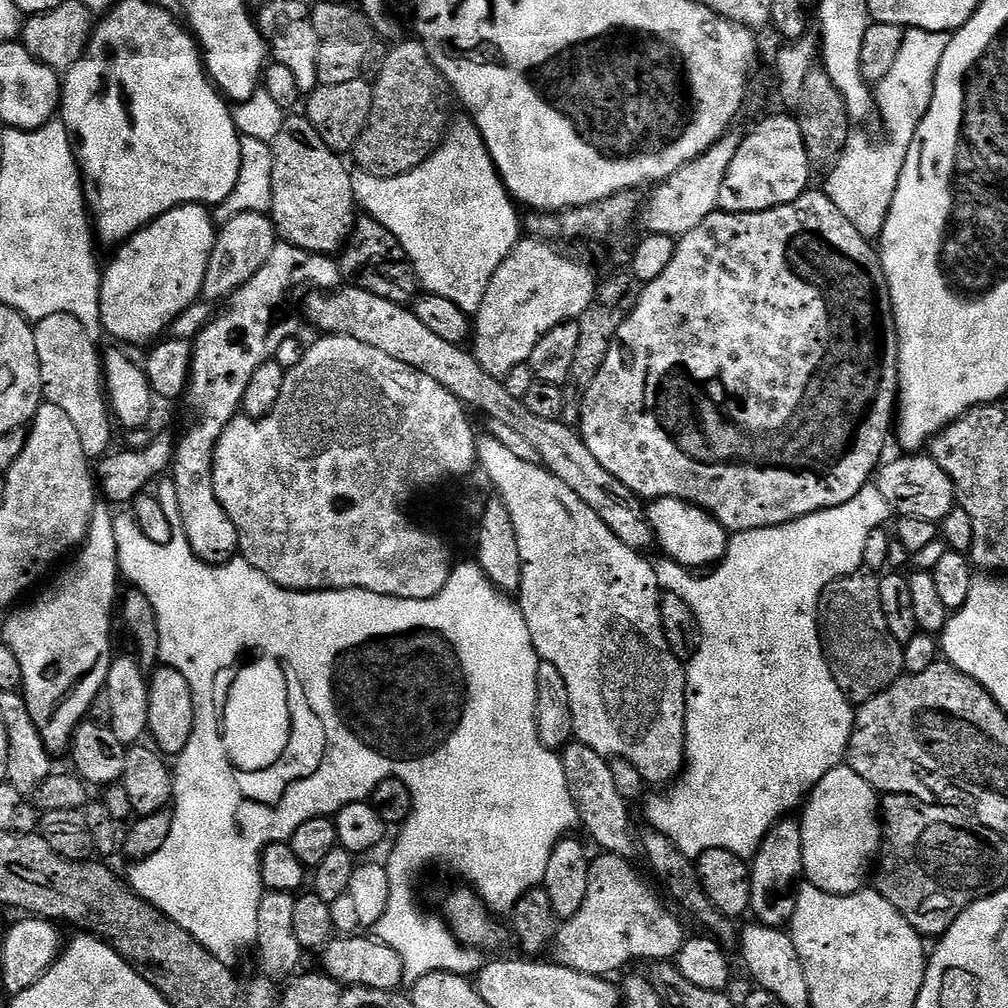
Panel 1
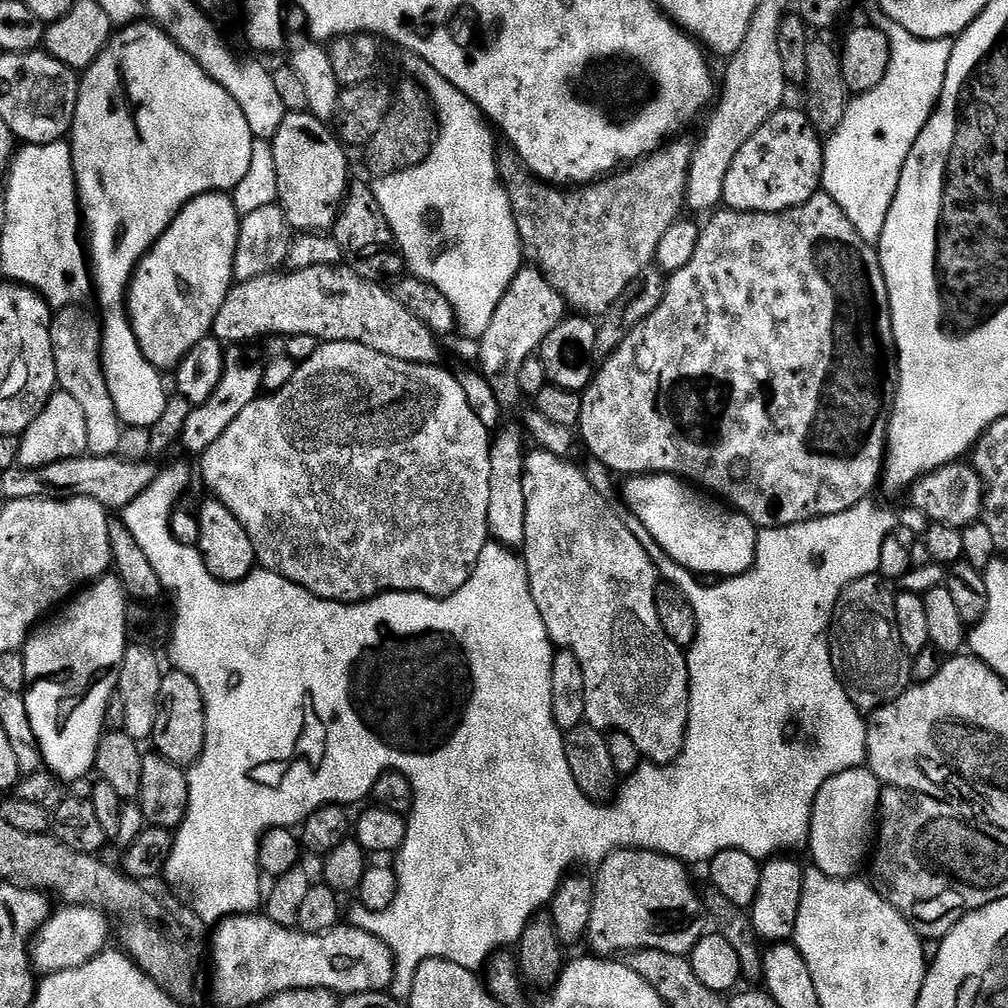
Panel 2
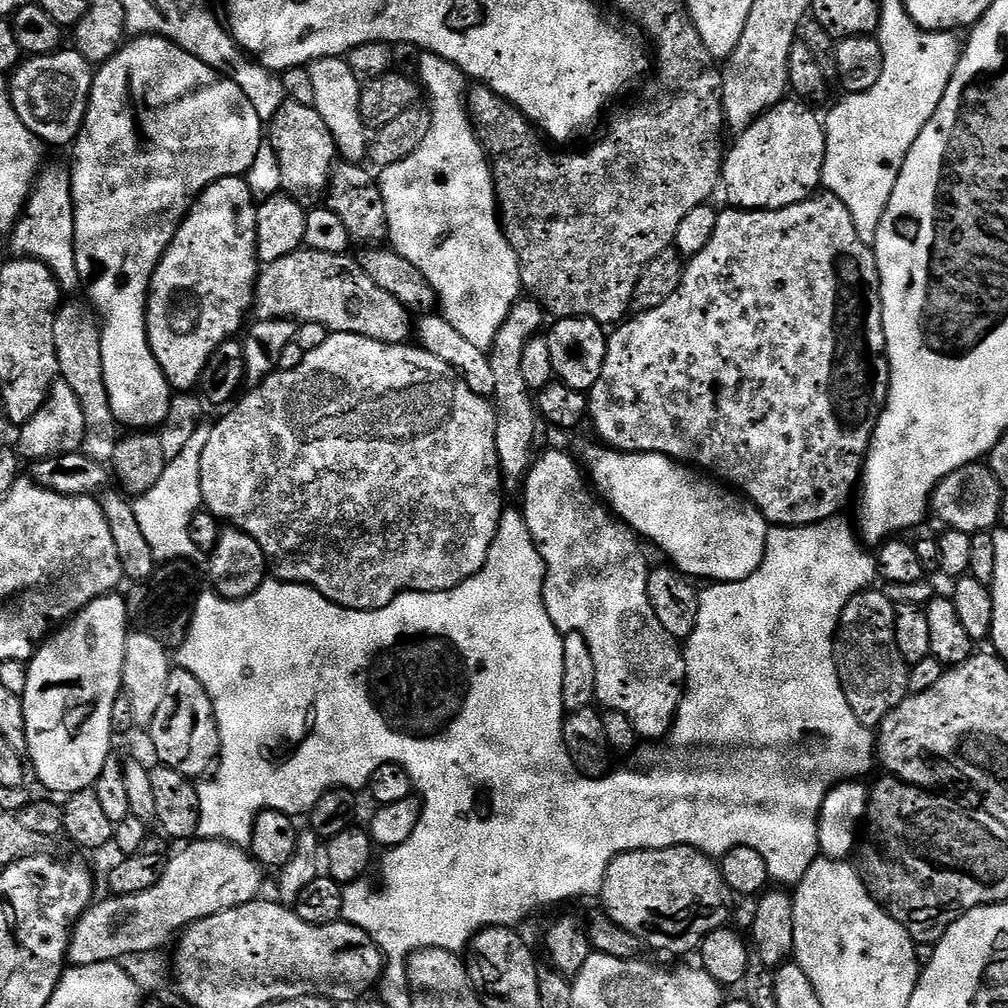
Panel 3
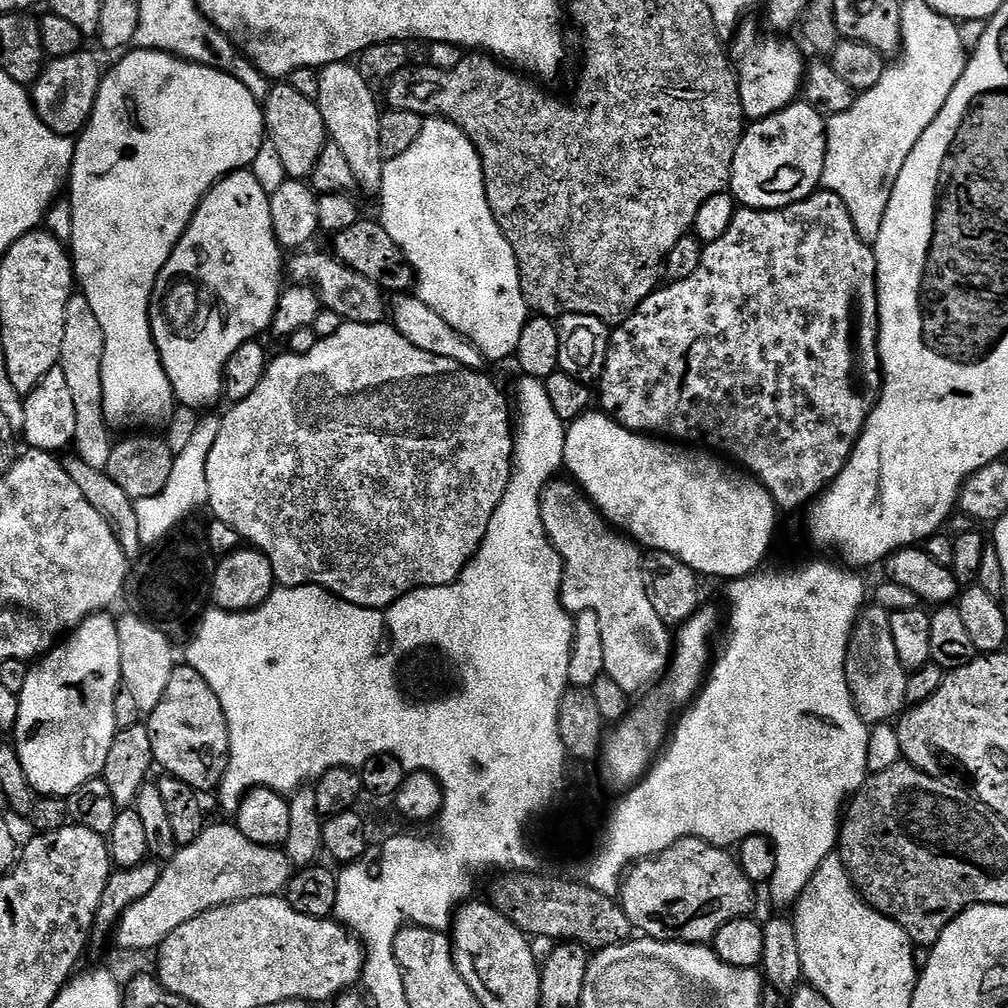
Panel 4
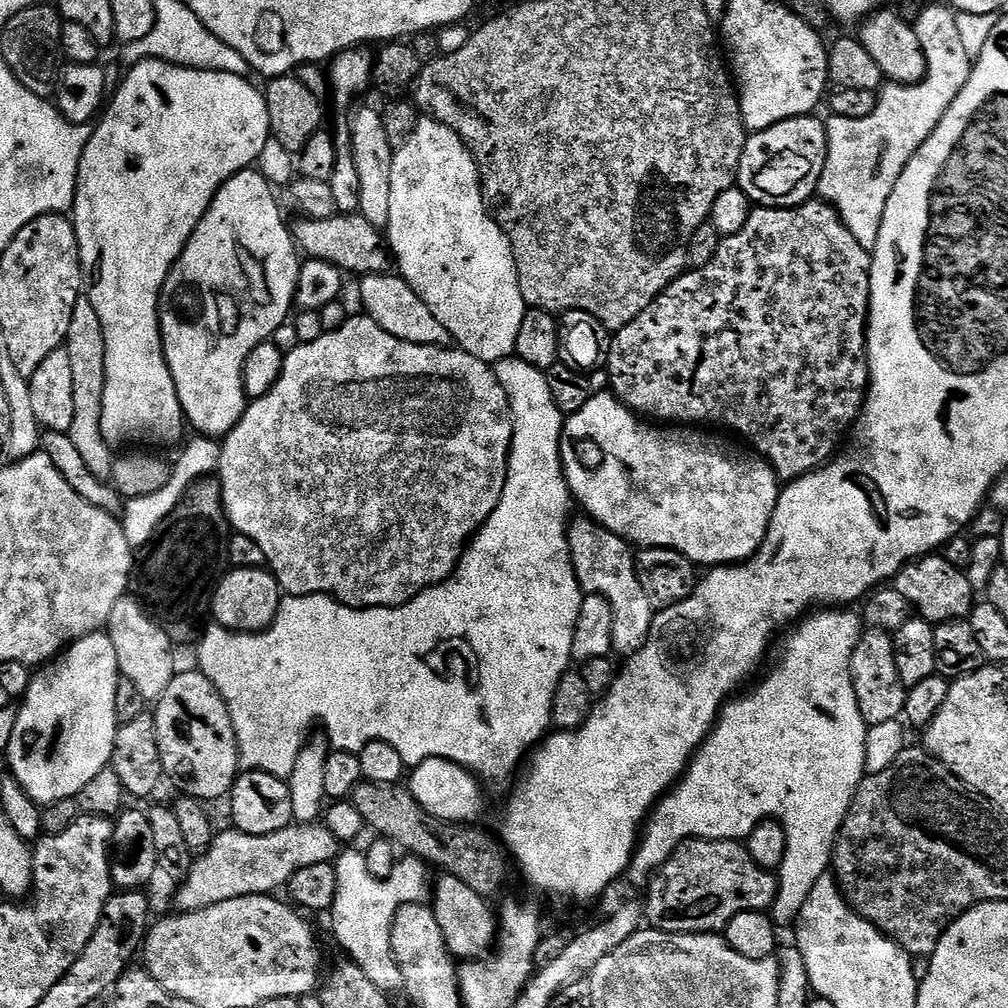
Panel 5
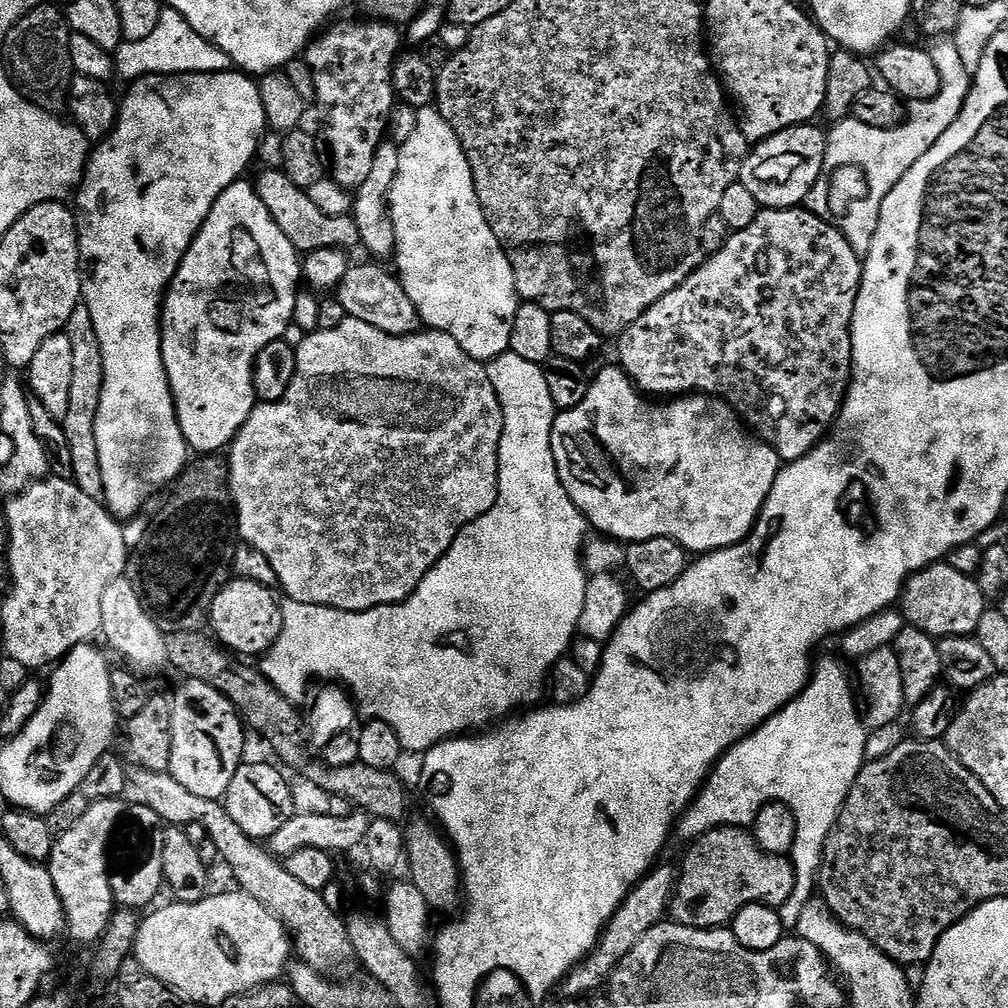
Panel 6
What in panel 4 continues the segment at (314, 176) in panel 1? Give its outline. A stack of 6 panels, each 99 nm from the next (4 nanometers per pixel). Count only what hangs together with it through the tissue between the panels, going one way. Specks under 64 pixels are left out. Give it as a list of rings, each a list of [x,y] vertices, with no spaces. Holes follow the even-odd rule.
[[[276,82],[268,89],[268,97],[262,102],[264,110],[264,131],[266,140],[274,144],[279,157],[285,167],[287,179],[307,181],[314,170],[314,162],[318,162],[318,154],[322,152],[325,144],[329,143],[328,128],[324,125],[324,119],[320,113],[320,107],[316,102],[310,101],[305,95],[300,94],[288,82]]]

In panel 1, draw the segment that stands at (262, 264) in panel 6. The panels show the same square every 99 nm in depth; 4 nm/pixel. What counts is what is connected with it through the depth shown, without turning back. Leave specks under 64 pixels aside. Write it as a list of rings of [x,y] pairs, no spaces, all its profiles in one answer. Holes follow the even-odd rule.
[[[184,204],[119,245],[120,253],[108,268],[106,264],[106,274],[100,277],[100,324],[105,333],[128,344],[159,341],[174,321],[201,299],[217,235],[217,225],[205,205]]]

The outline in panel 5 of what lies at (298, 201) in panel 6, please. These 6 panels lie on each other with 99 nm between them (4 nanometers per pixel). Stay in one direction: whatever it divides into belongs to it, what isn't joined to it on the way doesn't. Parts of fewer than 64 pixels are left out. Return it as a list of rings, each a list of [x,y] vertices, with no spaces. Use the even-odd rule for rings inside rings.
[[[337,214],[325,220],[300,218],[297,221],[297,224],[293,223],[290,228],[292,239],[295,240],[297,249],[307,259],[325,260],[338,266],[345,274],[353,272],[356,278],[379,276],[389,271],[390,249],[386,243],[385,233],[370,226],[370,222],[366,222],[364,216]]]

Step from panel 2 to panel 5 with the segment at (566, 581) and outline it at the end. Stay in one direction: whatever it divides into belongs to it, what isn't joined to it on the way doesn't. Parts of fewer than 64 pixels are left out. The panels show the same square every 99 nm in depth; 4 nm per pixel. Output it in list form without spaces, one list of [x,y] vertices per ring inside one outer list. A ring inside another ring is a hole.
[[[573,519],[568,525],[572,565],[585,593],[601,596],[610,602],[610,608],[614,610],[612,651],[616,654],[621,652],[621,657],[627,658],[646,642],[654,609],[650,598],[646,598],[646,590],[642,590],[642,582],[638,582],[633,545],[618,534],[606,530],[597,520],[583,519]]]

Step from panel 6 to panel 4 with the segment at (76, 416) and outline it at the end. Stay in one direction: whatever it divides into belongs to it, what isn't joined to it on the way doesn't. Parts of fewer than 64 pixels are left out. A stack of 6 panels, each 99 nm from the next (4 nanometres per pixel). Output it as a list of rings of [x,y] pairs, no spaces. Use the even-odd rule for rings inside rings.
[[[74,294],[66,306],[66,326],[62,330],[62,350],[59,368],[66,374],[66,382],[74,401],[74,452],[86,466],[105,469],[114,445],[104,413],[102,394],[102,354],[104,353],[104,331],[98,323],[90,302],[83,294]]]

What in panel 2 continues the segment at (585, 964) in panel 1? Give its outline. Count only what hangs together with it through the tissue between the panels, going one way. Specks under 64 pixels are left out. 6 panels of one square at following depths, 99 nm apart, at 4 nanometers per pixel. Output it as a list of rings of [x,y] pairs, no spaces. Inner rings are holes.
[[[619,848],[611,852],[595,869],[594,910],[590,910],[590,926],[586,937],[586,944],[593,949],[589,949],[600,958],[637,952],[643,948],[688,956],[700,937],[705,935],[706,909],[701,893],[696,893],[687,870],[685,861],[664,856],[661,852],[649,852],[647,848]]]

